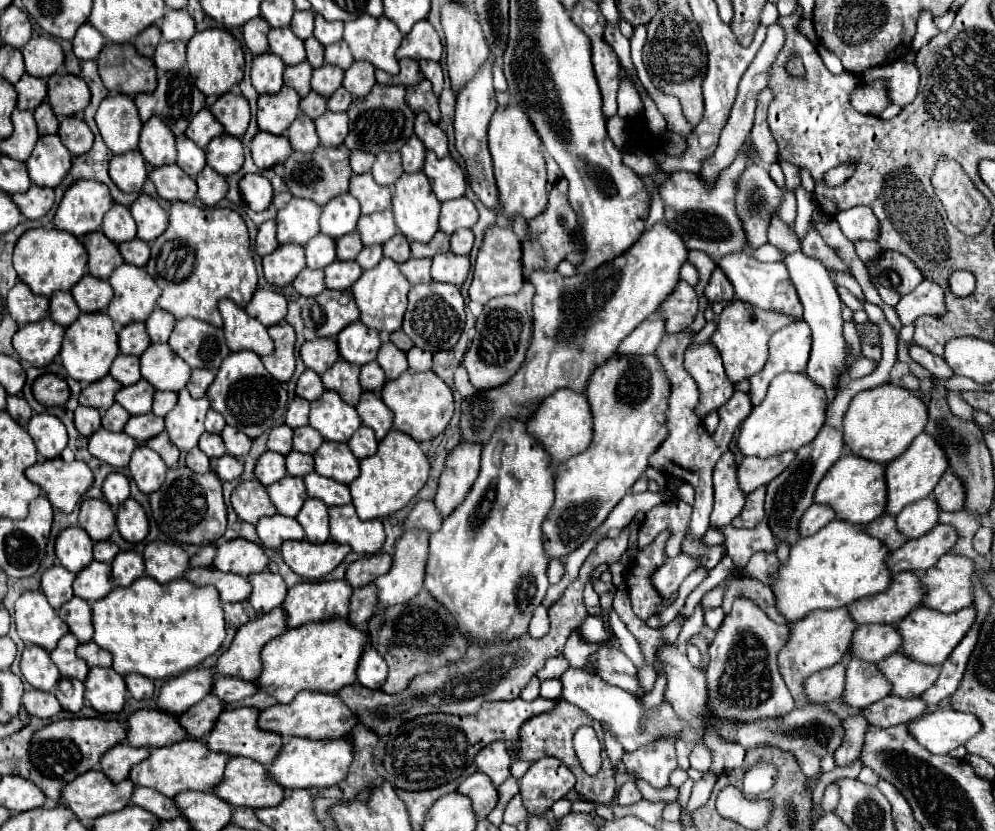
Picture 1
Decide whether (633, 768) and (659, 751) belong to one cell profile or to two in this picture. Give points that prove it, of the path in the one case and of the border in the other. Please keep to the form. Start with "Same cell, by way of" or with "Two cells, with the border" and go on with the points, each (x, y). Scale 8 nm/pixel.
Same cell, by way of (636, 769)

